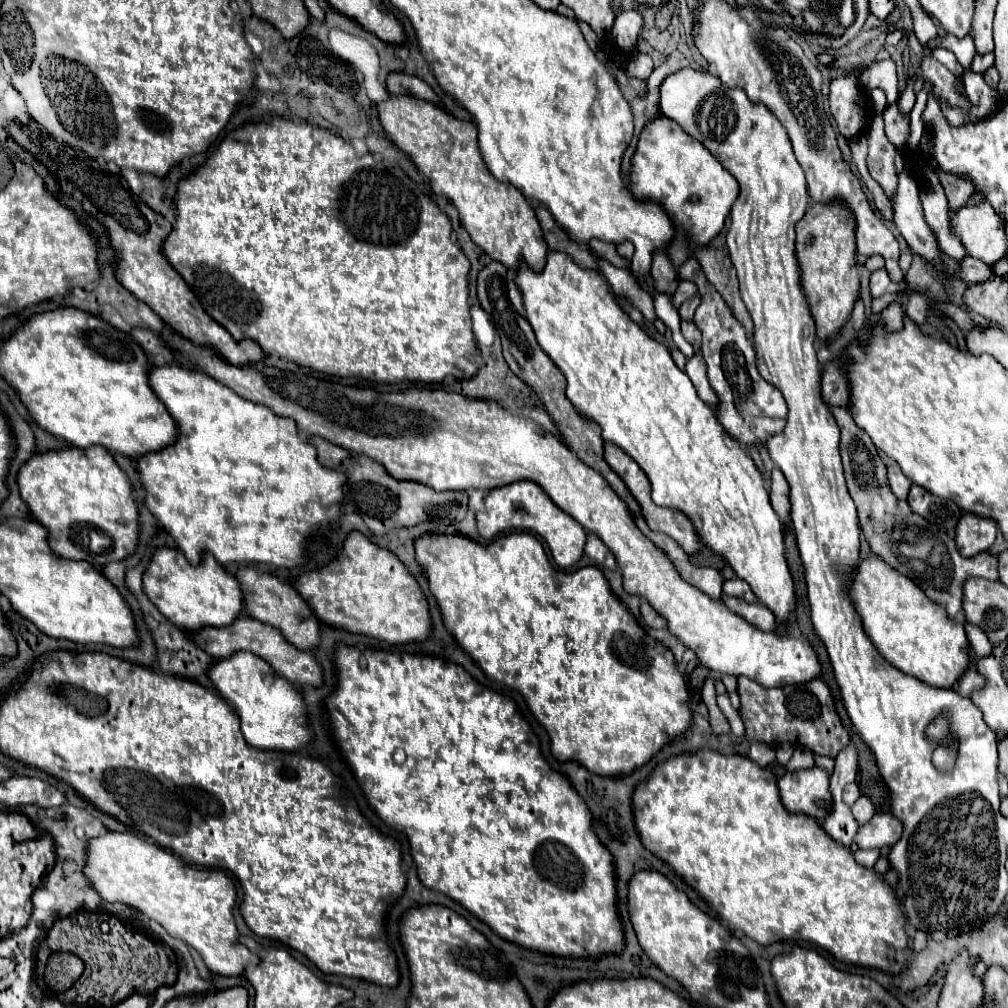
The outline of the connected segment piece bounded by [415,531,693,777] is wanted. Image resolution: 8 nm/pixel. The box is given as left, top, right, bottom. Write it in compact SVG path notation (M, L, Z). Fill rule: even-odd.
M507 533L499 539L493 541L493 549L487 549L463 535L423 535L415 541L415 551L417 551L417 561L423 565L427 579L429 579L429 589L435 595L445 627L455 635L459 645L479 663L479 667L485 671L485 675L493 681L499 681L501 685L507 685L511 689L517 689L531 713L537 717L537 721L547 729L551 737L551 753L559 761L577 761L583 767L587 767L591 773L601 775L601 777L617 777L617 775L629 775L633 769L645 765L655 753L661 751L661 747L673 739L679 739L687 733L693 713L689 709L689 691L685 677L677 671L673 653L657 639L653 639L631 615L631 611L613 595L603 571L595 565L581 567L573 573L563 573L555 571L553 565L549 563L543 545L531 535L531 533Z

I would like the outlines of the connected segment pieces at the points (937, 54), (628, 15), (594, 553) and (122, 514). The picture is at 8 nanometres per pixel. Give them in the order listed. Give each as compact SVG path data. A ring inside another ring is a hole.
M935 47L935 49L933 49L933 57L935 57L939 63L943 63L953 75L961 75L961 73L963 73L963 67L959 65L957 57L955 57L951 51L941 49L941 47Z
M621 11L615 15L615 23L611 29L613 41L617 41L617 47L633 51L637 45L637 35L643 27L643 17L639 11Z
M587 533L585 555L589 555L589 557L591 557L591 561L593 561L593 563L597 563L597 565L601 565L601 567L617 569L615 555L605 547L605 543L603 543L601 539L597 539L593 533Z
M63 447L59 451L35 453L21 467L17 483L33 519L49 531L49 545L61 557L89 561L93 567L103 569L107 563L121 561L135 553L139 543L139 509L133 497L133 487L125 471L115 463L113 455L105 447Z

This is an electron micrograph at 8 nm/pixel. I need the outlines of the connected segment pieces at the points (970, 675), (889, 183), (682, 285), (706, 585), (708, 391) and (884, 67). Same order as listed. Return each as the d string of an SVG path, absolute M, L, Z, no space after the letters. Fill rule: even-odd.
M971 651L971 657L973 657L973 661L971 661L971 665L969 665L969 669L967 669L967 673L959 679L959 683L957 683L957 693L961 693L963 697L971 697L971 693L973 693L973 689L979 689L985 681L981 681L981 677L977 677L977 669L973 669L973 665L977 663L977 657L975 657L975 653Z
M877 115L871 123L871 129L867 131L867 169L869 175L881 185L883 193L889 201L893 201L897 191L897 169L895 169L895 153L897 149L889 143L885 131L883 131L883 117Z
M681 279L681 281L679 281L677 291L675 291L675 293L673 293L673 297L671 297L673 307L675 307L675 309L679 309L679 307L681 307L681 303L683 303L685 299L689 299L691 295L695 295L695 291L697 291L697 285L695 285L695 283Z
M633 517L633 519L635 519L635 523L637 523L637 527L641 529L641 533L643 533L649 541L653 541L653 545L655 545L657 549L661 549L661 551L669 557L669 561L675 565L675 569L679 571L679 575L681 575L687 583L691 583L693 587L701 589L701 591L703 591L705 595L709 595L711 599L719 599L719 597L721 597L721 587L723 587L723 575L721 575L721 571L711 569L711 567L695 567L695 565L689 561L689 557L685 555L685 551L683 551L677 543L671 541L671 537L667 537L667 535L663 535L663 533L653 533L653 531L647 527L647 523L643 521L643 517Z
M695 353L695 355L687 361L685 373L689 375L691 383L695 385L695 389L697 389L697 393L699 393L699 397L701 397L707 405L717 407L719 399L717 399L717 395L715 395L715 391L713 391L713 387L711 387L709 379L707 379L707 365L705 365L705 361L703 361L701 353Z
M887 59L881 63L871 63L865 73L861 73L861 87L863 89L873 89L881 87L887 93L887 105L895 103L899 99L899 81L897 81L897 67L895 61Z

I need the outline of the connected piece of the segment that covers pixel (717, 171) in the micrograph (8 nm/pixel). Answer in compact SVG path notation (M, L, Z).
M659 115L647 123L633 157L631 189L639 199L653 199L669 213L677 237L669 245L669 259L679 267L689 257L691 245L707 245L723 227L735 199L739 197L737 179L719 165L719 161L675 121Z

